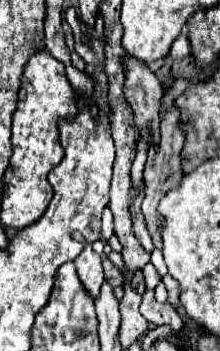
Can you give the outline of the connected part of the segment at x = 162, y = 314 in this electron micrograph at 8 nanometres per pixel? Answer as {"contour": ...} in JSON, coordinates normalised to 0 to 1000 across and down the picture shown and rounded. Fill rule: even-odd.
{"contour":[[[659,823],[641,840],[641,897],[705,926],[768,926],[786,937],[832,937],[832,915],[814,892],[768,863],[723,863],[686,823]]]}

